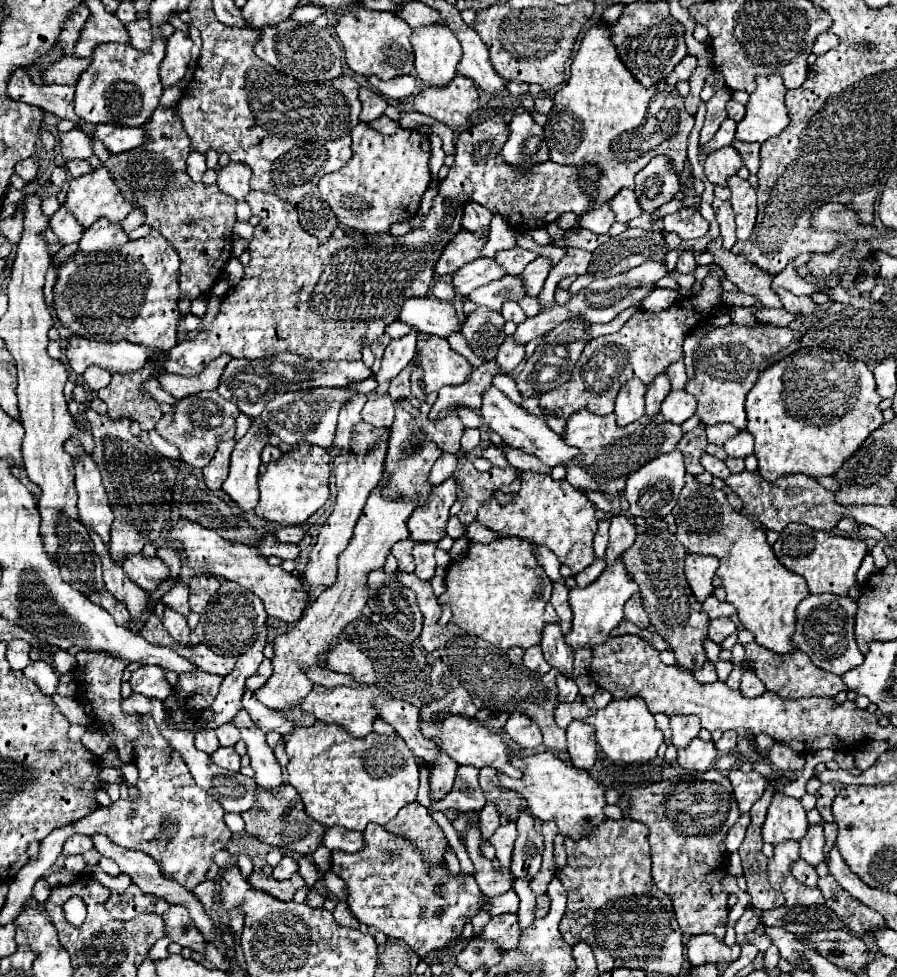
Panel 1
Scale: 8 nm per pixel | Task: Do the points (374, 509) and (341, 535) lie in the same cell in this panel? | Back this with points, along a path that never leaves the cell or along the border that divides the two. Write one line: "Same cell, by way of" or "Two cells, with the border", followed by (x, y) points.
Two cells, with the border (329, 589), (335, 585), (337, 580), (339, 555), (345, 551), (347, 545), (351, 542), (355, 525), (361, 516), (371, 491), (385, 479)

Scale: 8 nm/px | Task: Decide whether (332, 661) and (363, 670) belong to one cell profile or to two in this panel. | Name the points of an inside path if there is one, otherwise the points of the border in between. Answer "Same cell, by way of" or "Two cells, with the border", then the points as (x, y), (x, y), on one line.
Same cell, by way of (348, 661)

